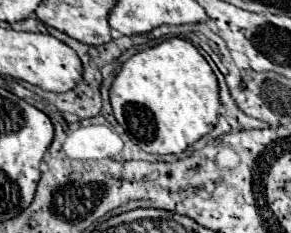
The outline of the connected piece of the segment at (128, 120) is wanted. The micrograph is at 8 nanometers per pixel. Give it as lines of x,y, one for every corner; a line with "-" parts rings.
169,38
161,44
137,52
123,66
109,90
111,106
117,122
133,136
131,140
151,154
181,154
207,132
211,132
219,120
219,86
207,60
185,38

